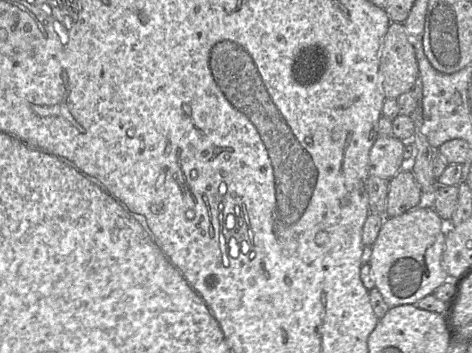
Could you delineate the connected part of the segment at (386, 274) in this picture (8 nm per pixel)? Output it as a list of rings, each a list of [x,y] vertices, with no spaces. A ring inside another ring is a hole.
[[[429,202],[396,217],[386,217],[372,245],[371,275],[387,305],[415,304],[449,280],[442,264],[447,224]]]

